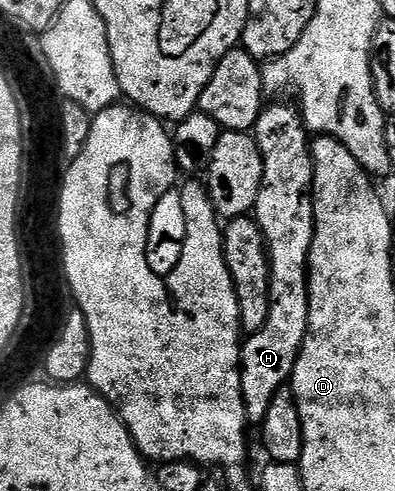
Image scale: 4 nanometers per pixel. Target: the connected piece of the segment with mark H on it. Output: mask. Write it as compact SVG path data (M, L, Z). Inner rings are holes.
M274 101L271 105L263 106L258 120L254 122L252 134L258 143L258 148L264 161L264 177L260 185L260 193L256 197L256 205L252 218L262 231L262 238L266 241L266 254L270 260L270 312L268 321L253 332L242 344L242 396L246 406L246 418L251 424L261 424L268 413L268 405L272 405L272 397L281 387L287 386L302 342L307 335L308 313L310 312L310 277L308 264L310 261L310 246L314 236L314 157L312 143L308 138L305 123L302 121L299 108L286 103Z

